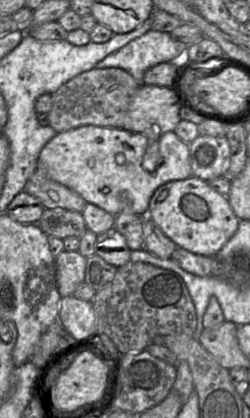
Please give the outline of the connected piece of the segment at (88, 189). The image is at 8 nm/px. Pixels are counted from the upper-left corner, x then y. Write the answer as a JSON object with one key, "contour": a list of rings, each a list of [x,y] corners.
{"contour":[[[93,125],[57,133],[41,150],[38,166],[44,168],[51,180],[75,191],[87,203],[115,217],[119,214],[147,217],[150,199],[158,187],[170,181],[185,180],[193,176],[189,144],[182,141],[173,131],[163,134],[159,140],[149,140],[140,133]]]}

